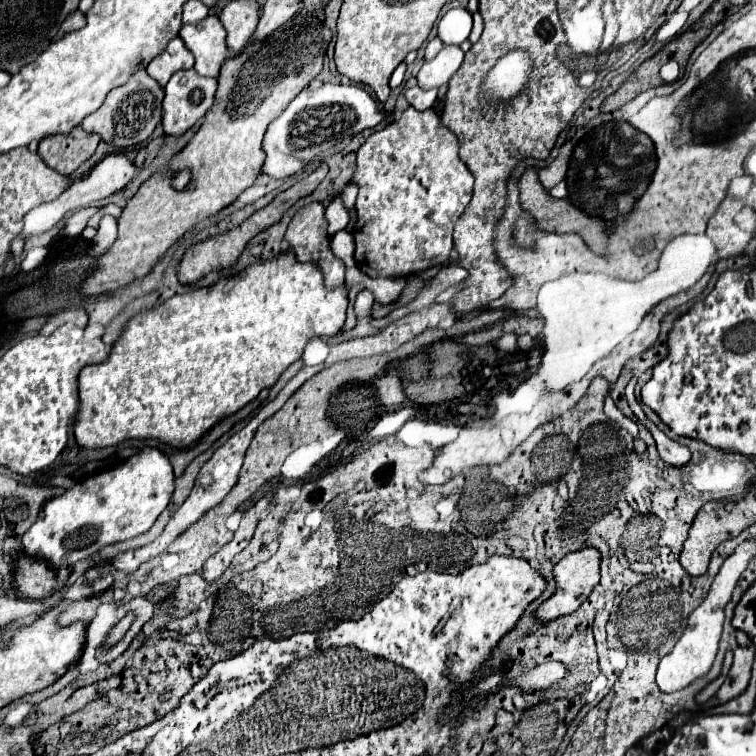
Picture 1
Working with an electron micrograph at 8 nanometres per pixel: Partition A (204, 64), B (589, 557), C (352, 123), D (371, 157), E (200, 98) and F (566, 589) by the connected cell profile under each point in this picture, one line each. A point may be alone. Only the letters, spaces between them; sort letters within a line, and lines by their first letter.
A
B F
C
D
E

